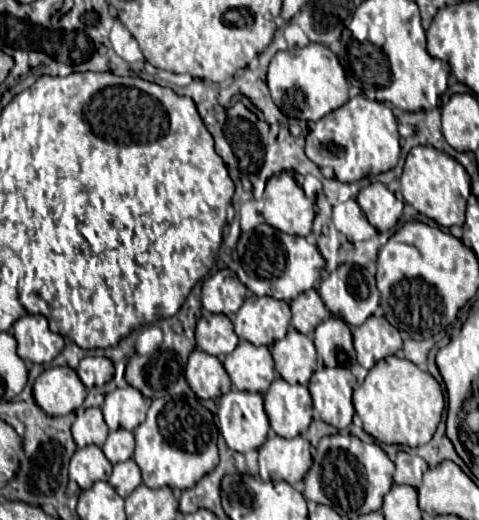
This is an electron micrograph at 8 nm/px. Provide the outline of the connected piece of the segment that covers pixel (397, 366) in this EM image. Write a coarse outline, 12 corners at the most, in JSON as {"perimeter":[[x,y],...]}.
{"perimeter":[[380,360],[354,392],[364,432],[416,448],[442,420],[440,384]]}

